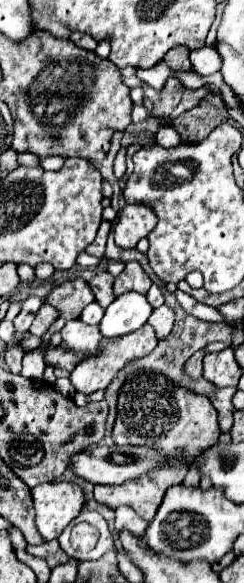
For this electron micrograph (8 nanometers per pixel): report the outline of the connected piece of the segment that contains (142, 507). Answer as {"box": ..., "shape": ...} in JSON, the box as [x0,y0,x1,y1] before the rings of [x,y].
{"box":[94,464,188,520],"shape":[[[176,464],[172,468],[160,468],[160,472],[150,472],[140,480],[130,480],[122,486],[104,486],[94,488],[94,498],[100,504],[116,510],[118,506],[130,506],[144,520],[152,520],[166,490],[184,480],[188,468]]]}

